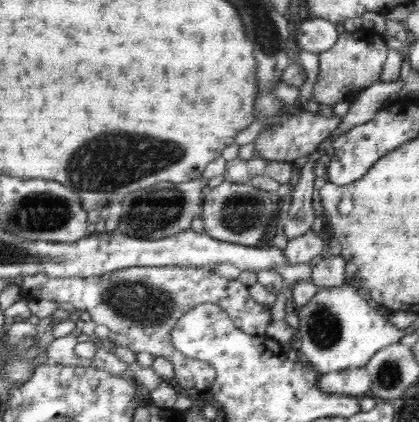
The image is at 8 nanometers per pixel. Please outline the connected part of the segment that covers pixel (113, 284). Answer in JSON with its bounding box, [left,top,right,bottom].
[20,266,272,393]

